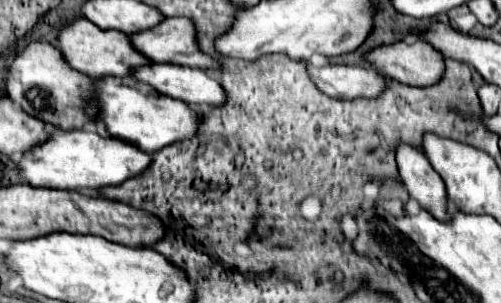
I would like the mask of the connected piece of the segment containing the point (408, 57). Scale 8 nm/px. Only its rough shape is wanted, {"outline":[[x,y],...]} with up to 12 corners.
{"outline":[[394,42],[364,60],[384,78],[430,86],[444,58],[428,42]]}

